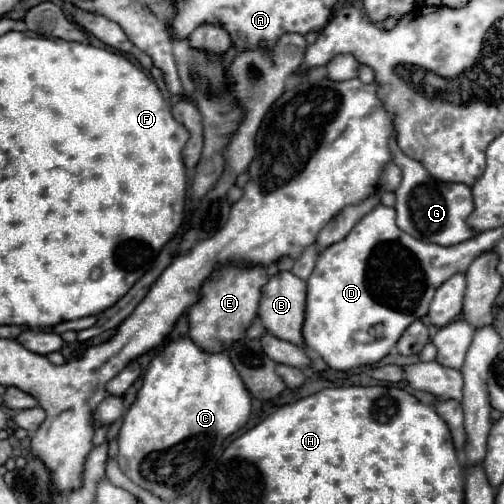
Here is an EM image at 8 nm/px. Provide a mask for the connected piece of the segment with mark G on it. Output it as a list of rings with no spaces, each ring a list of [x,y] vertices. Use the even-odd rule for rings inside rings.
[[[391,140],[391,154],[393,154],[393,162],[403,172],[401,186],[395,190],[395,196],[397,196],[397,204],[395,204],[397,226],[403,232],[411,234],[417,240],[433,242],[433,244],[439,244],[439,246],[455,246],[459,242],[465,242],[465,240],[477,236],[477,232],[467,224],[467,218],[473,212],[473,196],[471,196],[469,186],[465,186],[465,184],[445,184],[441,180],[435,180],[417,160],[407,158],[399,150],[395,140]]]

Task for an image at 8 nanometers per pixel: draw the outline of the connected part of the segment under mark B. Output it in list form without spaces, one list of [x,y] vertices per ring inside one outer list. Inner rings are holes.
[[[277,272],[269,282],[261,288],[261,302],[259,302],[259,318],[263,326],[277,338],[287,340],[291,344],[301,346],[303,336],[301,336],[301,326],[303,326],[303,306],[305,306],[305,296],[307,296],[307,284],[305,280],[297,278],[291,272]]]

